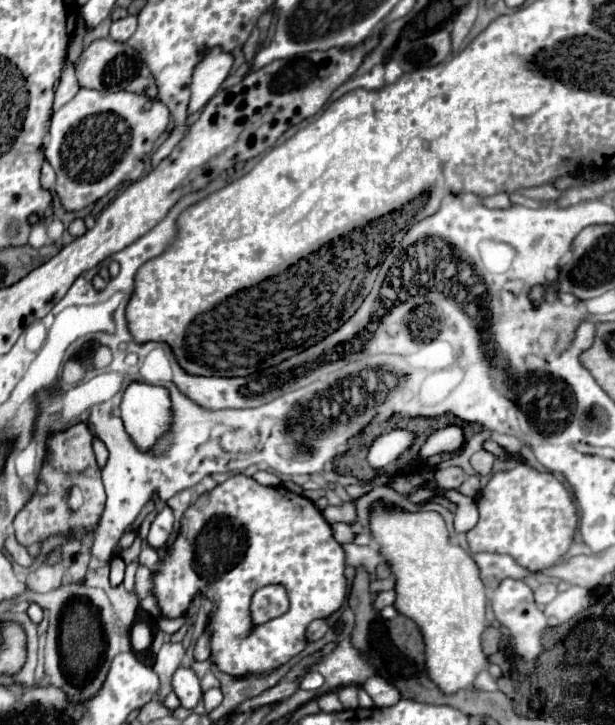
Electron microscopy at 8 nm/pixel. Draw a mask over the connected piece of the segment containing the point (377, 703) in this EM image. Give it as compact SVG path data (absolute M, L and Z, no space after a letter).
M380 675L368 677L362 687L372 697L374 707L390 707L390 705L398 703L402 697L400 691L396 689L396 685L392 685L388 679L384 679Z

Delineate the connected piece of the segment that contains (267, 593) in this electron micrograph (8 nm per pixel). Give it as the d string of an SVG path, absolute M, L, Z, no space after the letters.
M266 585L252 597L254 623L266 623L288 611L288 595L282 585Z

